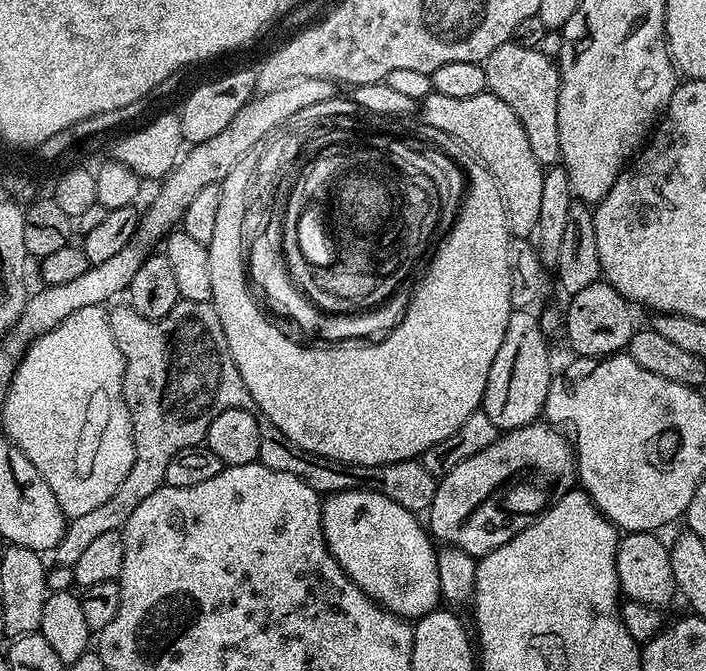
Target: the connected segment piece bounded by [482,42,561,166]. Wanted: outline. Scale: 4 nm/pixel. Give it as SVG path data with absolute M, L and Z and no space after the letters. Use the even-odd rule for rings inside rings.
M511 42L498 46L482 61L486 70L487 91L493 92L522 122L526 138L530 138L530 151L545 166L561 163L558 146L558 90L560 70L553 57L542 54L539 48L527 48Z

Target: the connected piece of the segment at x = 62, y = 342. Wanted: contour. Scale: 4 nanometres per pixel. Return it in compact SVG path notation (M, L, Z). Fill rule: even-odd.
M102 304L94 306L82 306L82 310L74 310L70 318L66 318L52 330L37 336L28 349L24 351L24 357L20 360L18 370L12 379L10 390L6 394L6 402L2 405L4 412L4 432L3 435L34 462L38 474L46 478L46 486L54 490L54 498L58 498L58 506L64 512L65 517L71 518L78 514L87 514L89 510L95 510L96 507L102 506L122 486L122 481L126 474L130 474L130 466L134 466L134 438L132 437L132 419L128 413L128 407L124 401L124 359L122 350L118 350L118 342L114 342L114 334L110 334L110 322L108 321L109 309Z

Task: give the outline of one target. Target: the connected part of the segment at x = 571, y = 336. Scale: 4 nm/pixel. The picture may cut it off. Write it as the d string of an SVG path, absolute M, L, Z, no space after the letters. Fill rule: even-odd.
M608 281L590 283L578 294L569 297L565 309L565 337L576 356L602 357L623 351L636 330L632 318L633 309L620 292L614 290Z

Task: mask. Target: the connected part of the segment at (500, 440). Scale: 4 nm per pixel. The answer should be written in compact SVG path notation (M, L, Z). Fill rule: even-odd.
M547 422L527 424L504 432L497 435L496 440L486 446L486 450L478 450L478 454L466 458L466 462L458 462L450 474L439 477L434 502L426 513L429 533L441 545L460 548L477 558L510 542L514 534L524 529L523 521L505 511L499 499L491 500L491 496L495 497L498 492L495 484L523 467L551 467L550 448L557 449L562 442L562 437L556 432L559 431Z

